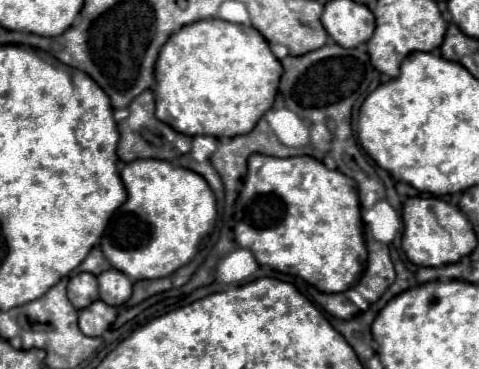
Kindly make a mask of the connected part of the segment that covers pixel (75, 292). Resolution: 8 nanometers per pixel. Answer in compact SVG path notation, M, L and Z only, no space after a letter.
M77 273L69 279L67 297L75 309L85 309L85 305L91 305L99 299L97 277L93 273Z

